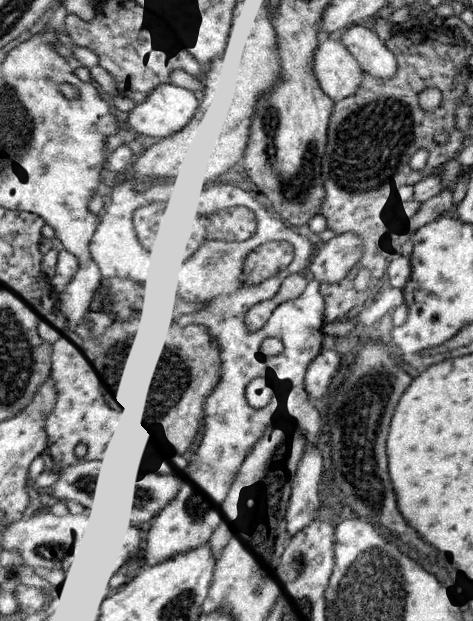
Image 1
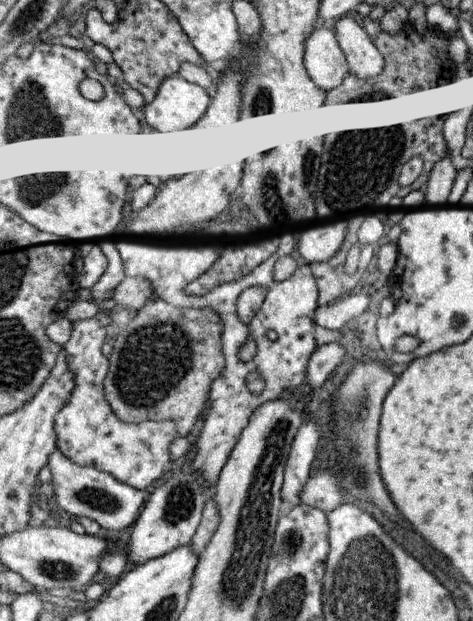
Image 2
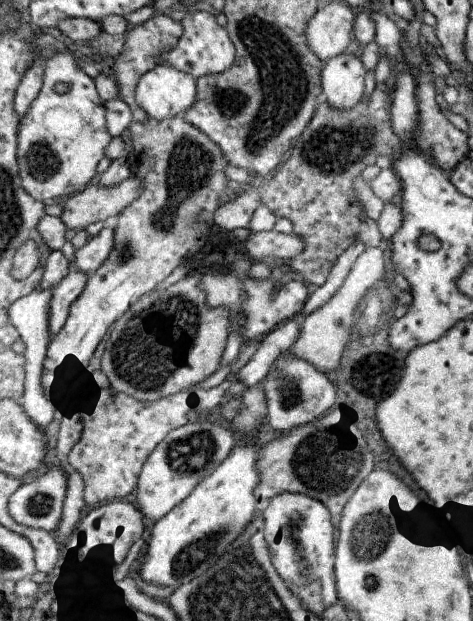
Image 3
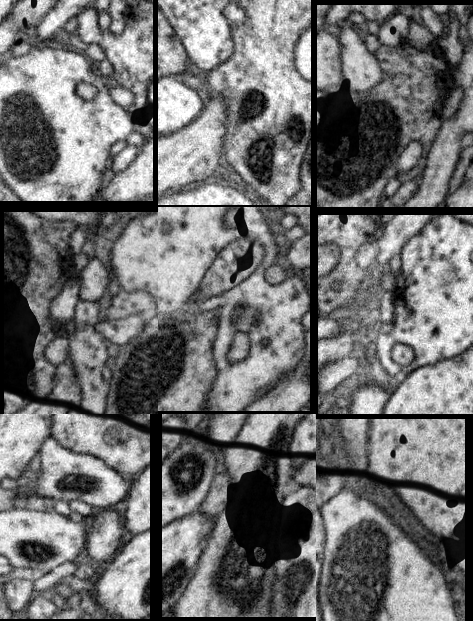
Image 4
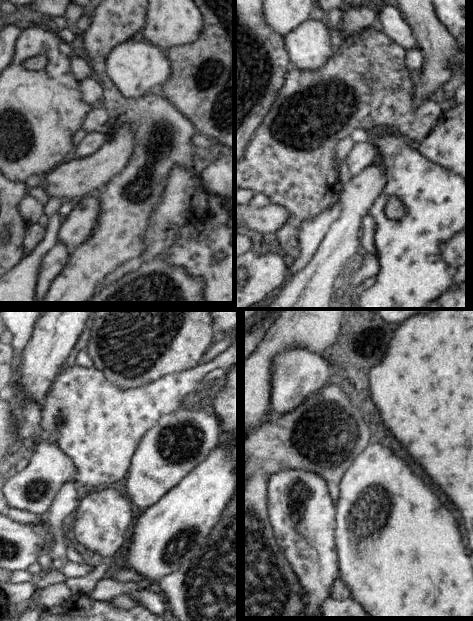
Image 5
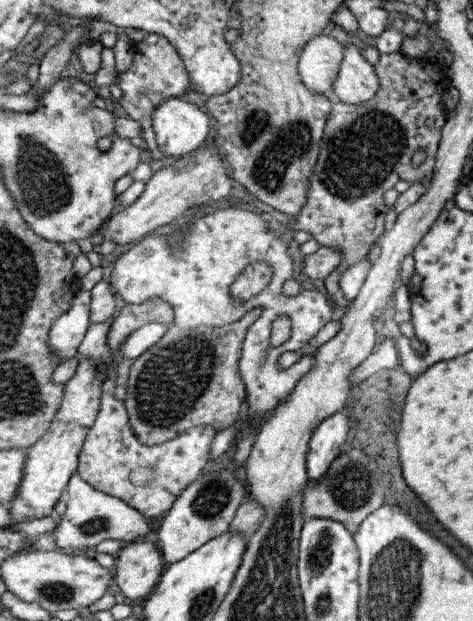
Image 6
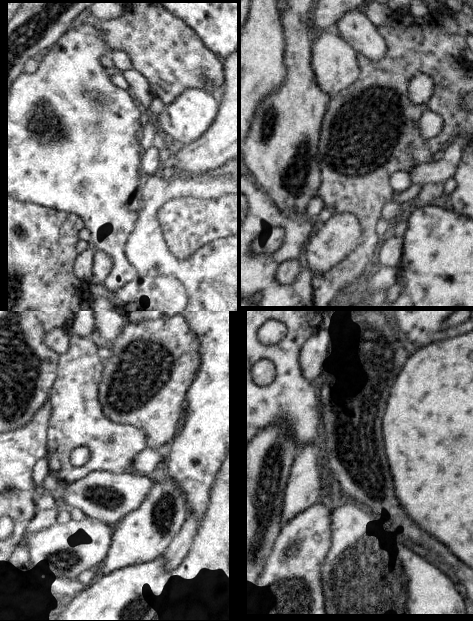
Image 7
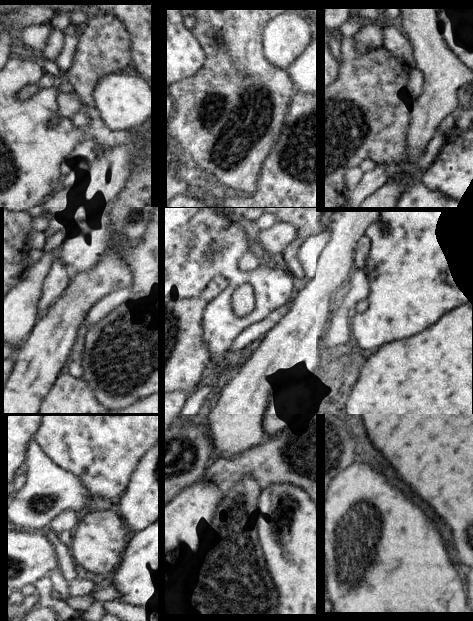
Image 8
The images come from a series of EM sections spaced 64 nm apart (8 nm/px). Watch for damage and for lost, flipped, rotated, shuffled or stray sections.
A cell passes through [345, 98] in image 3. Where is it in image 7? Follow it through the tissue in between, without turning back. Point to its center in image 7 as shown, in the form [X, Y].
[354, 27]

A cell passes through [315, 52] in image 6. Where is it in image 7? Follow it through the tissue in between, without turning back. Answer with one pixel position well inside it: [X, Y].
[334, 63]

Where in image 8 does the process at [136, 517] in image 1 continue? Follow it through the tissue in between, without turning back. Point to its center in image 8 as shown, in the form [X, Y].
[47, 490]

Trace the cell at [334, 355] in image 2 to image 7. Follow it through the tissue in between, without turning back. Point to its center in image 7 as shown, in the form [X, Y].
[312, 357]

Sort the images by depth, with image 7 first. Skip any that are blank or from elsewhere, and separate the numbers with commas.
7, 1, 2, 4, 6, 8, 5, 3

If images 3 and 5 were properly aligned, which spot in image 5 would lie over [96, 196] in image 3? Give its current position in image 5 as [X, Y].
[70, 171]

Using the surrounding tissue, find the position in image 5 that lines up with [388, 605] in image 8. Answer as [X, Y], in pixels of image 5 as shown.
[398, 595]

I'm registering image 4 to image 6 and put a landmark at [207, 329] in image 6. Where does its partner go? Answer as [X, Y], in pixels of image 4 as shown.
[184, 310]

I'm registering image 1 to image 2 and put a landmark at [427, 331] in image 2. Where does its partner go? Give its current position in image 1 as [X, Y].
[441, 340]

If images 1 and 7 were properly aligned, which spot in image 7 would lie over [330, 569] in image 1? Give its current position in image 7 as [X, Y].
[331, 548]

